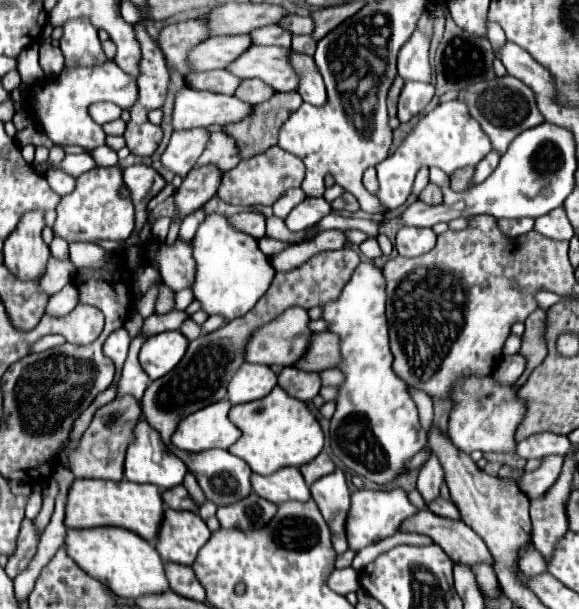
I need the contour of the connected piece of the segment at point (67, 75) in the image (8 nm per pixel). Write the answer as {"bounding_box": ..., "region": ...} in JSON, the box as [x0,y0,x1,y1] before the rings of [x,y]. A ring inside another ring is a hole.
{"bounding_box":[28,61,136,149],"region":[[[114,61],[100,63],[94,67],[66,67],[56,79],[46,83],[46,111],[28,105],[36,123],[46,131],[46,135],[56,145],[80,145],[84,149],[94,149],[104,145],[104,129],[96,125],[90,115],[88,107],[96,101],[110,101],[122,109],[130,109],[132,101],[136,101],[136,81],[126,77],[124,71]]]}

